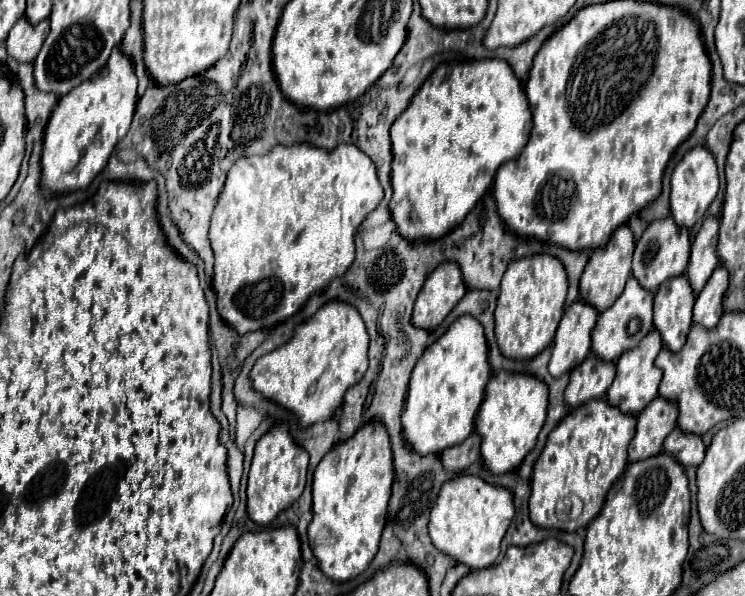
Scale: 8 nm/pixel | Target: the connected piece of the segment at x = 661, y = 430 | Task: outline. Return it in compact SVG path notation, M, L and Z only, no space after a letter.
M654 398L648 408L638 414L636 436L628 446L628 460L646 460L648 456L656 456L662 452L664 438L676 428L678 406L666 398Z

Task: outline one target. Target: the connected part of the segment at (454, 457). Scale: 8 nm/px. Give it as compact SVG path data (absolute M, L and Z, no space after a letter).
M472 432L464 444L450 446L440 454L440 460L444 460L444 468L448 468L454 474L464 472L470 464L474 464L480 458L480 434Z

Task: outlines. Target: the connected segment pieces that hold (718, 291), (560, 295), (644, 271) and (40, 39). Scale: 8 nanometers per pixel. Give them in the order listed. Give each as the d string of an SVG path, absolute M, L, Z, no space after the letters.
M720 264L694 304L694 322L704 328L714 328L722 316L722 298L728 290L728 270Z
M536 254L508 264L496 306L496 340L504 356L524 360L550 346L564 312L566 290L566 270L554 256Z
M672 216L654 220L636 242L634 250L634 278L648 290L656 290L664 280L684 274L690 258L690 232L684 226L678 226Z
M22 16L6 38L8 54L18 62L32 62L44 44L44 36L48 36L48 20L28 24L28 18L24 20Z

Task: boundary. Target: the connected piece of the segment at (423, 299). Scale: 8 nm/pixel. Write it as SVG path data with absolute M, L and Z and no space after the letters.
M442 262L424 282L416 304L412 322L418 328L434 330L448 312L460 302L466 294L466 284L456 262Z

